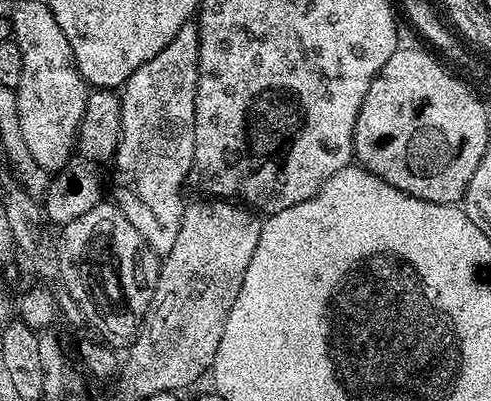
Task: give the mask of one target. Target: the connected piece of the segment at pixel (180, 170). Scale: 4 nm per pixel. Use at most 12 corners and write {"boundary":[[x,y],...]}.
{"boundary":[[199,29],[121,88],[113,202],[162,257],[195,144]]}

